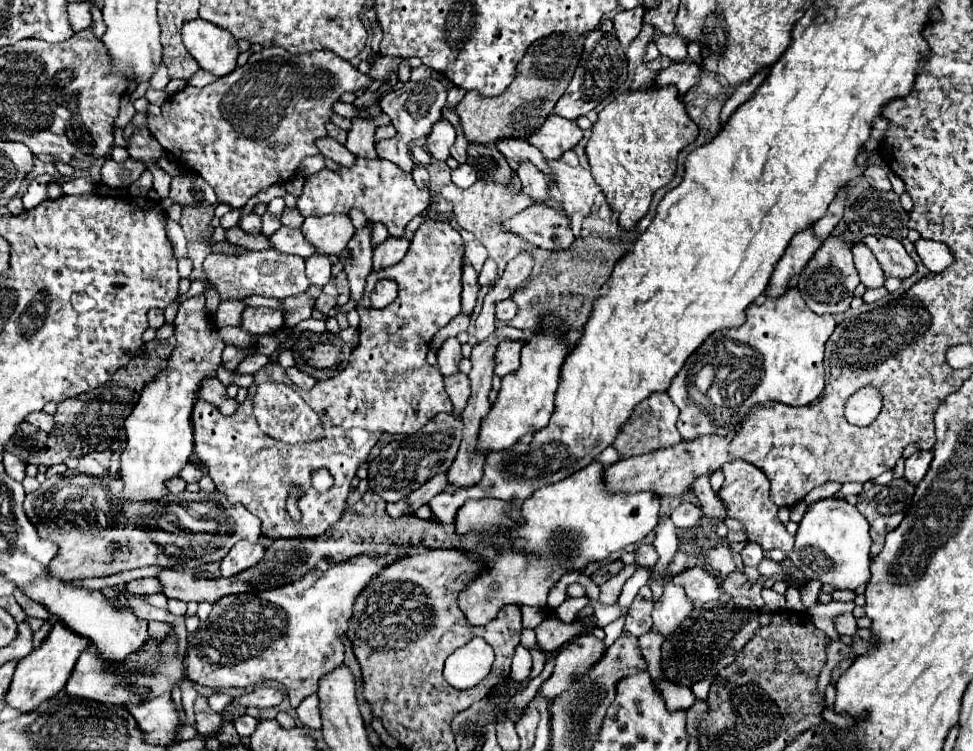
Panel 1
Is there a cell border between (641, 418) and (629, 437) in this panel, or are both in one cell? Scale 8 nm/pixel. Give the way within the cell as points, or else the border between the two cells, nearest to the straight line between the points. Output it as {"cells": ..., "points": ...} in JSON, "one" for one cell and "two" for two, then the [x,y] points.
{"cells":"one","points":[[633,428]]}

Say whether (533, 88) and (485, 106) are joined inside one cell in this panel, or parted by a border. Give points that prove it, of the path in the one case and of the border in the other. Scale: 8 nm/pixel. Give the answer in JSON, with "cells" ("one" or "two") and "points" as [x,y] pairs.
{"cells":"one","points":[[508,96]]}

